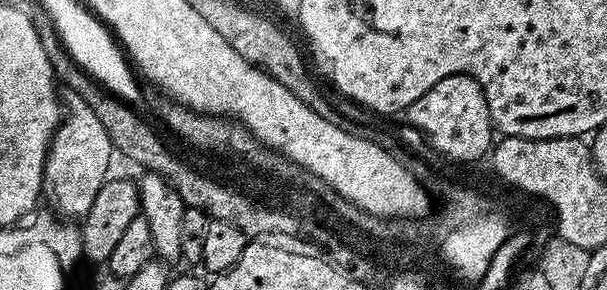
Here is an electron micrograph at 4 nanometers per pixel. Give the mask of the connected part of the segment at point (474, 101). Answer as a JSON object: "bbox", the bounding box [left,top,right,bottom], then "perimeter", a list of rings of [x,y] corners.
{"bbox":[406,74,494,162],"perimeter":[[[455,74],[446,76],[446,80],[438,80],[438,84],[430,88],[430,92],[418,96],[418,100],[408,106],[406,117],[418,129],[428,133],[434,149],[441,150],[446,157],[457,158],[460,162],[472,162],[484,153],[485,157],[494,142],[492,117],[488,115],[488,105],[482,88],[465,74]]]}

